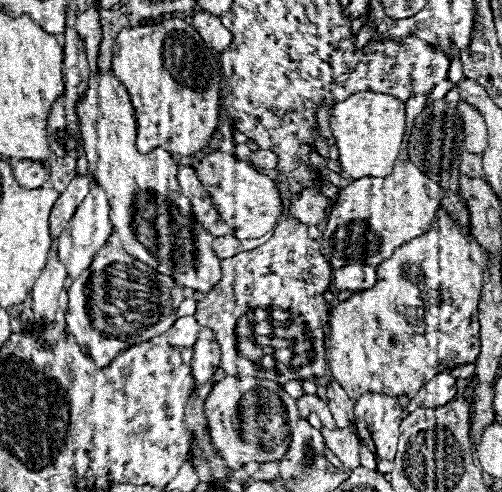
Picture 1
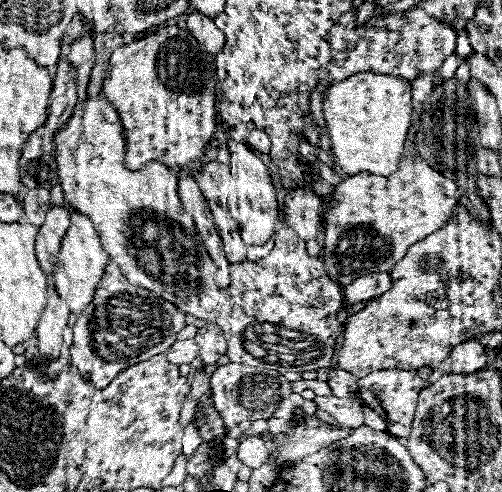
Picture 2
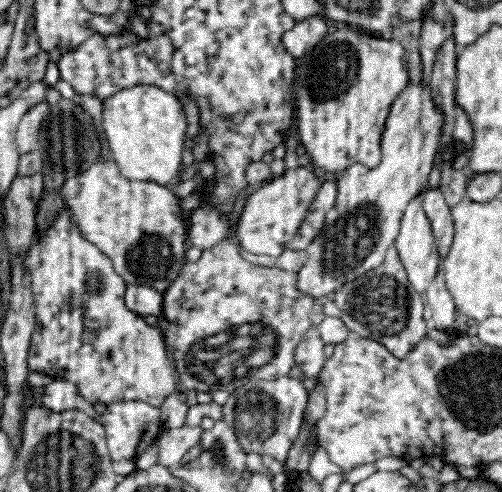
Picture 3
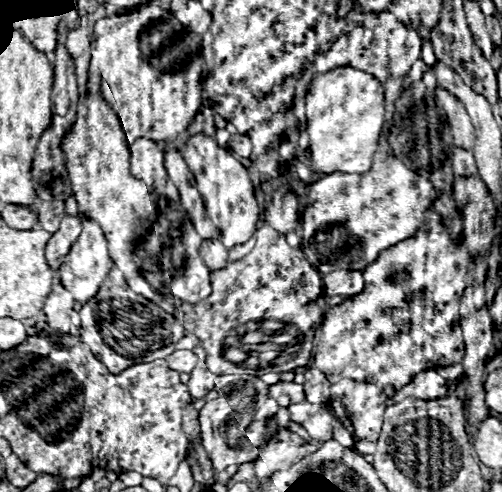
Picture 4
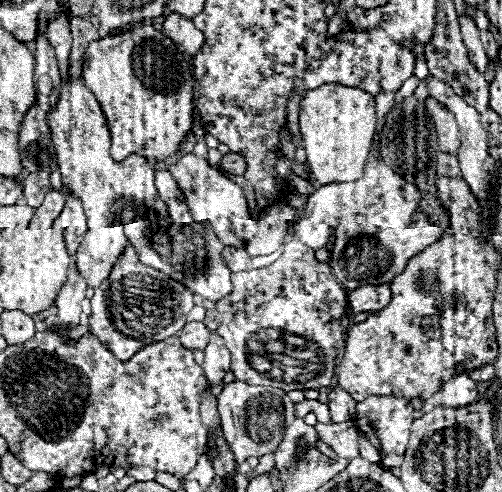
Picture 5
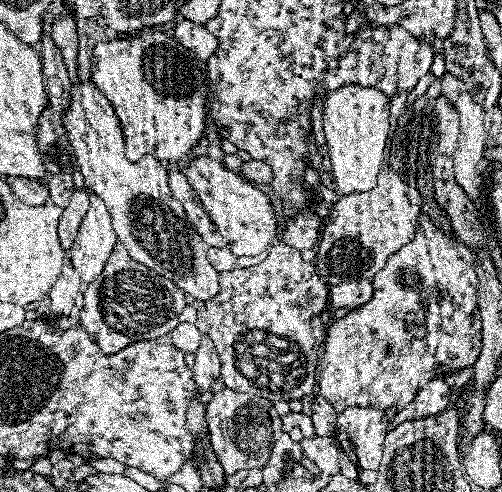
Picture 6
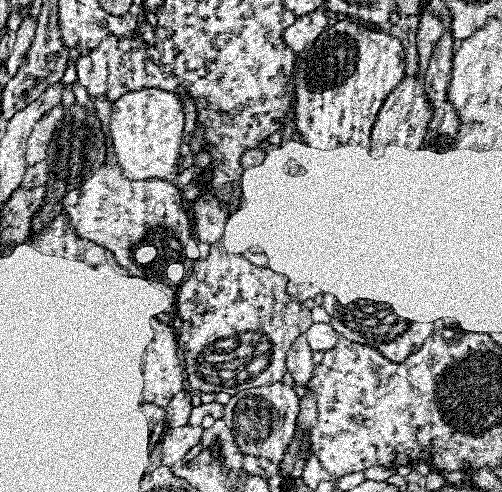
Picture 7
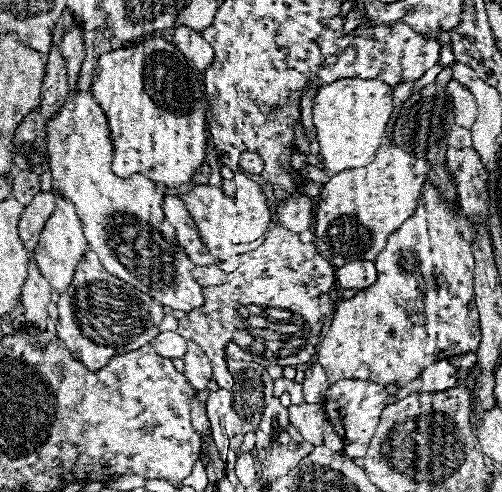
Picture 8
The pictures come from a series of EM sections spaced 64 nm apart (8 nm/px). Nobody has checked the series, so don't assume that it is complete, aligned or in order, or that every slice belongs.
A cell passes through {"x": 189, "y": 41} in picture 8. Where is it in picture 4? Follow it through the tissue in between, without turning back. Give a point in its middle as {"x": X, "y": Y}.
{"x": 188, "y": 12}

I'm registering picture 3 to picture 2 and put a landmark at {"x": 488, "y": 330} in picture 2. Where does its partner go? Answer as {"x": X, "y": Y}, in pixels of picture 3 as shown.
{"x": 41, "y": 370}

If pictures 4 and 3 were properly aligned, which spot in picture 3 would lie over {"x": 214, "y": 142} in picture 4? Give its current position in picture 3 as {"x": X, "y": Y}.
{"x": 286, "y": 175}

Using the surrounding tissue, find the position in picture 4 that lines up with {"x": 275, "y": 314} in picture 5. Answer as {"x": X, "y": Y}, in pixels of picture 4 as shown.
{"x": 254, "y": 306}

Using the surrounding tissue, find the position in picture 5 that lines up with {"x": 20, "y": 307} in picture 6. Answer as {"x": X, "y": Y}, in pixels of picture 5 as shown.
{"x": 26, "y": 316}

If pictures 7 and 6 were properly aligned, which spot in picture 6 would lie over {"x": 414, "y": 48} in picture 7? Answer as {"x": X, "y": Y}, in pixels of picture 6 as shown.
{"x": 80, "y": 52}

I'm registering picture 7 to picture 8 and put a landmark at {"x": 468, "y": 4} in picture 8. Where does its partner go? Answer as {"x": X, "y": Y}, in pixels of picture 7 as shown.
{"x": 55, "y": 19}

